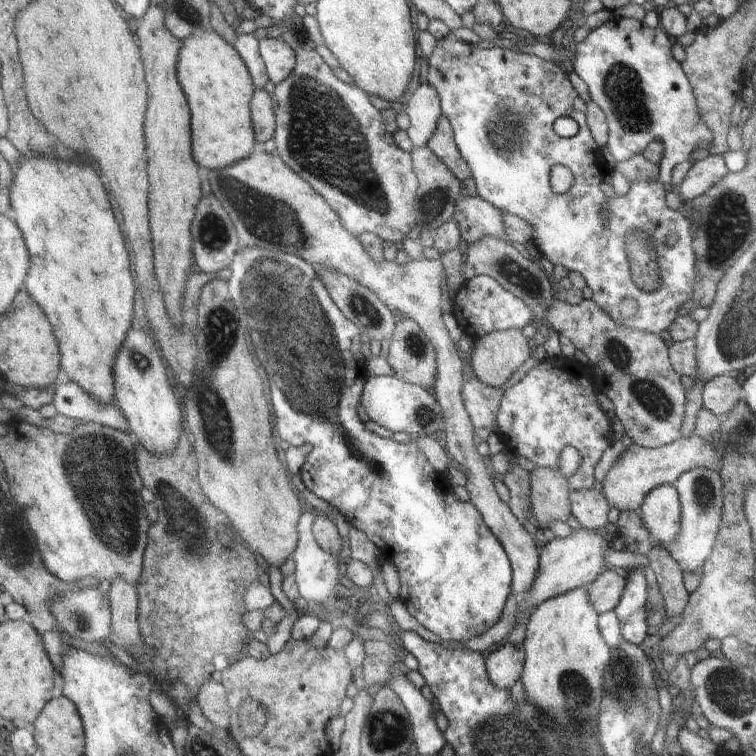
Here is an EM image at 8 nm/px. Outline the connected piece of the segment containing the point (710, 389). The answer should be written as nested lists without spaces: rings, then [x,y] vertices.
[[[731,374],[720,375],[705,382],[702,391],[703,408],[717,416],[733,411],[743,398],[741,382]]]

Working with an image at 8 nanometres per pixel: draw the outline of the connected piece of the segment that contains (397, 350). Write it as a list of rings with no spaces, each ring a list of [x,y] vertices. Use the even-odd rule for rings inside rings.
[[[403,318],[395,322],[395,329],[391,334],[392,341],[389,347],[387,361],[393,370],[393,375],[413,385],[420,385],[432,390],[437,386],[438,361],[437,348],[434,348],[431,340],[425,335],[425,329],[417,321]]]

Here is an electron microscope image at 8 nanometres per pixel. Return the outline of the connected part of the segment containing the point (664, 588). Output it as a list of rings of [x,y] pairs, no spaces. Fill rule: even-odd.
[[[656,544],[651,546],[647,557],[647,565],[654,572],[658,586],[665,598],[667,616],[670,619],[681,617],[689,601],[682,580],[682,570],[668,551],[664,551]]]

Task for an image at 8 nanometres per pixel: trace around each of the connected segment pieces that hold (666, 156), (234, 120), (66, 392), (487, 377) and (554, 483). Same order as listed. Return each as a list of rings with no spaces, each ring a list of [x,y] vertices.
[[[615,17],[598,28],[592,29],[587,38],[577,44],[576,56],[571,67],[571,70],[586,82],[591,100],[606,115],[609,128],[606,147],[610,162],[617,164],[640,155],[650,143],[660,138],[664,150],[659,164],[658,179],[662,180],[663,184],[671,183],[674,162],[678,161],[674,158],[680,158],[680,162],[688,161],[688,156],[694,148],[708,148],[713,144],[712,130],[705,123],[700,109],[696,108],[696,100],[688,84],[688,74],[683,66],[672,58],[670,48],[672,48],[670,38],[666,36],[661,26],[652,30],[637,19]]]
[[[212,30],[184,39],[178,76],[182,76],[182,88],[186,88],[190,108],[194,108],[194,156],[202,168],[230,167],[261,149],[253,128],[253,108],[249,107],[259,88],[241,53],[225,37]]]
[[[74,381],[66,382],[61,386],[55,398],[55,408],[60,414],[73,419],[134,433],[130,419],[117,402],[101,401]]]
[[[506,329],[505,331],[492,331],[475,340],[476,348],[468,357],[471,364],[471,375],[485,385],[502,388],[512,373],[528,360],[530,346],[526,338],[518,329]]]
[[[536,467],[531,474],[531,511],[540,526],[546,526],[553,520],[566,522],[572,508],[569,495],[572,488],[569,481],[558,468]]]

